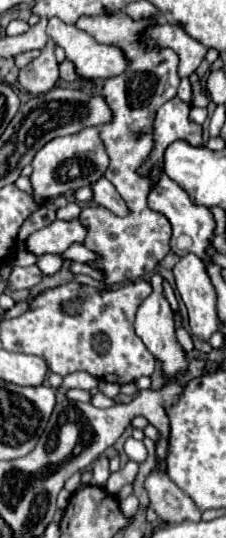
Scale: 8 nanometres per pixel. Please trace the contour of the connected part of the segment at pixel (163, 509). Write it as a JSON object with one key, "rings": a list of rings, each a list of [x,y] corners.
{"rings":[[[153,468],[151,474],[143,482],[147,496],[149,496],[149,506],[157,512],[157,516],[167,522],[181,522],[181,520],[201,520],[201,510],[169,480],[169,476],[161,468]]]}

